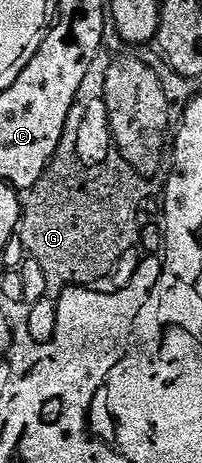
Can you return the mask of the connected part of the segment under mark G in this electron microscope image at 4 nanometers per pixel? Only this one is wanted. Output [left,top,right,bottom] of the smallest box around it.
[18,100,148,294]

